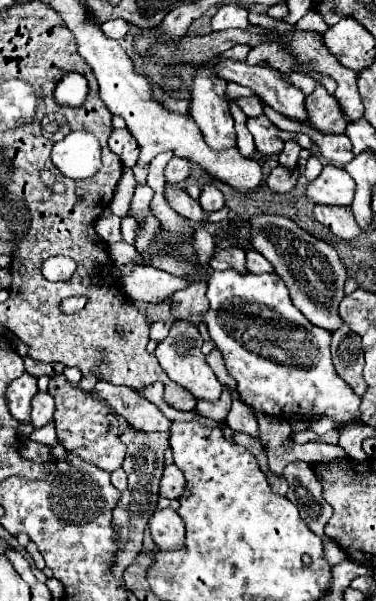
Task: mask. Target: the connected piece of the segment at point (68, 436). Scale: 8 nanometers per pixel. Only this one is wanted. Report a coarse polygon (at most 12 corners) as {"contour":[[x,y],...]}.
{"contour":[[63,374],[49,380],[57,440],[105,472],[125,444],[115,412]]}

